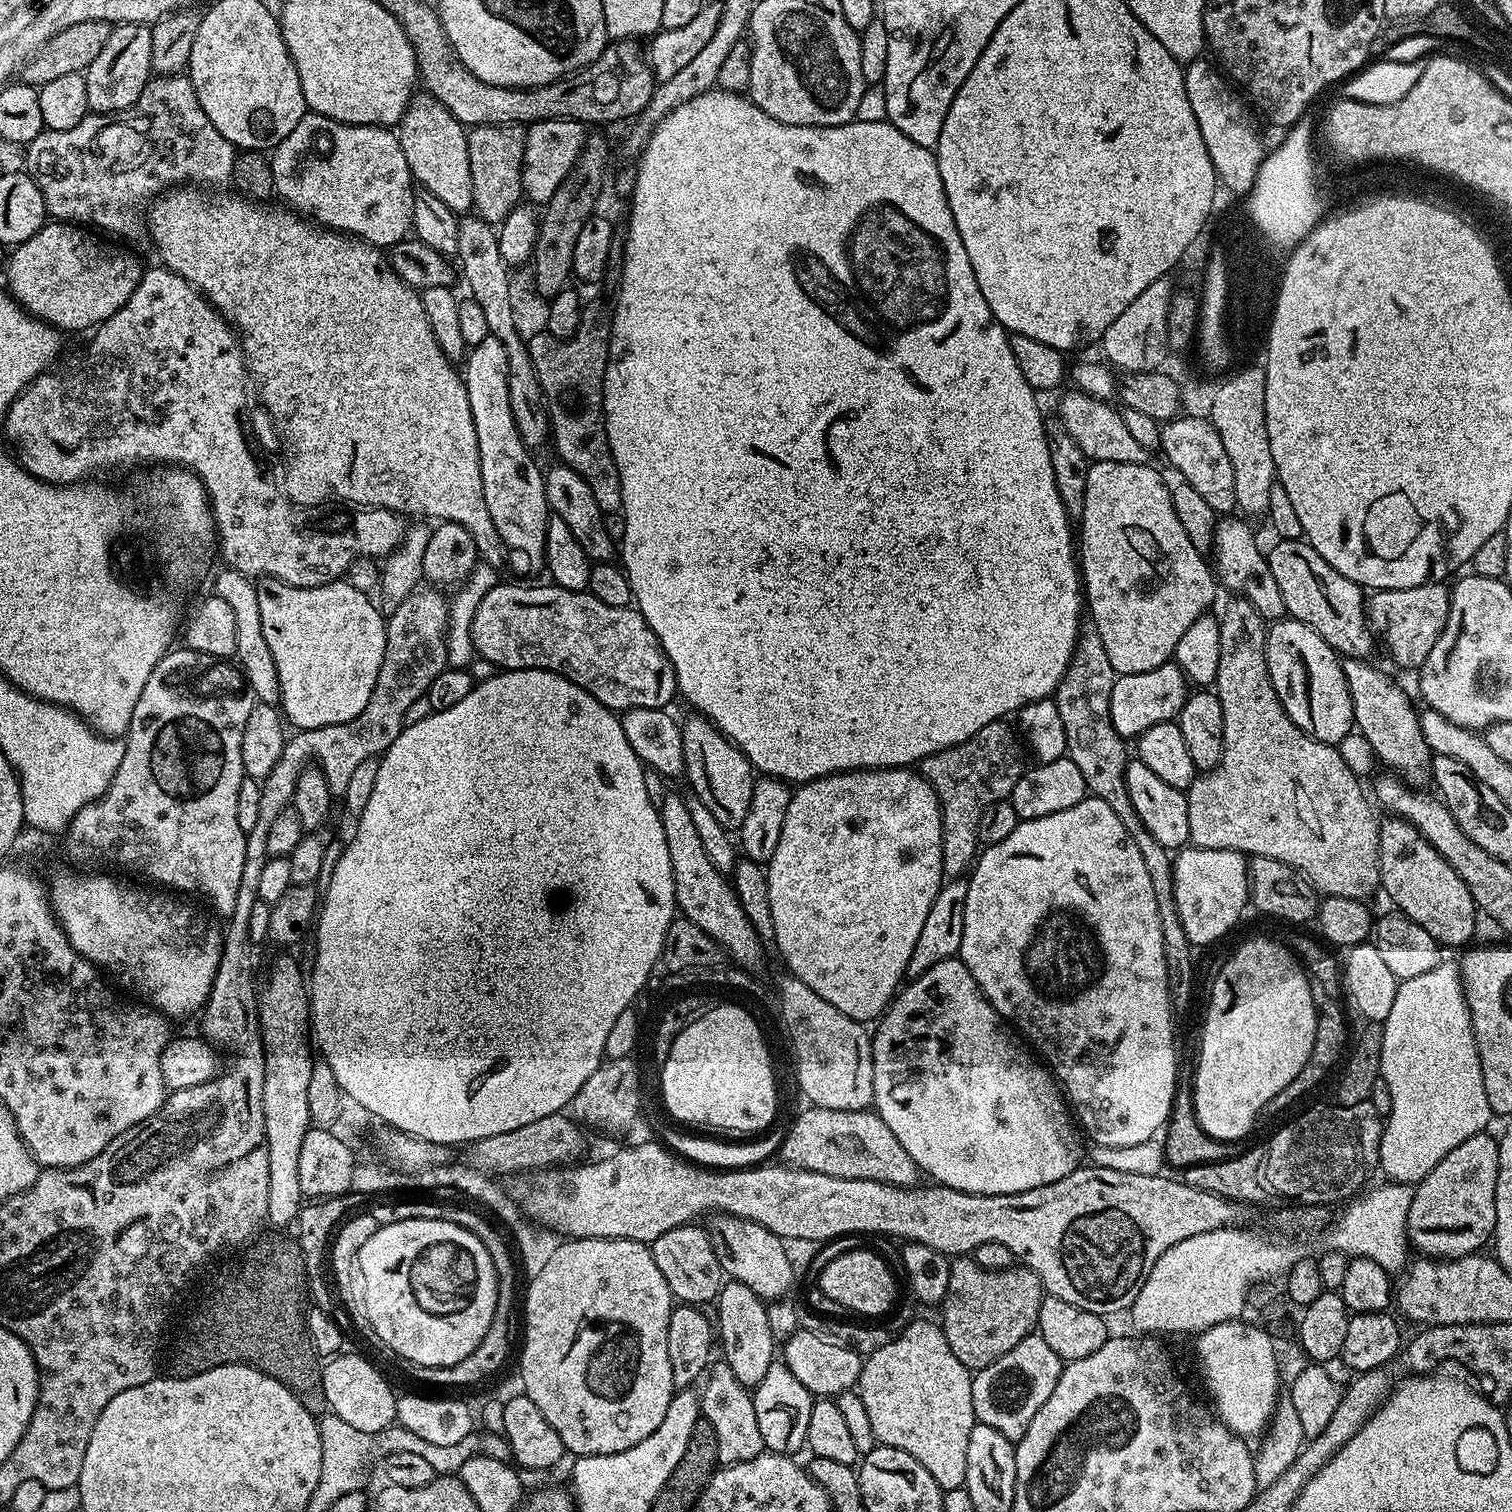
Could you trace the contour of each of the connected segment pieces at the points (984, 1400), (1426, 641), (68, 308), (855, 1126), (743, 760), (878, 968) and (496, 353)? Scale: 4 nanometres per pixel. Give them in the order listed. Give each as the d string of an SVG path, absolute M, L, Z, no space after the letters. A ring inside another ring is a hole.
M1029 1334L1014 1346L998 1362L990 1362L990 1366L979 1369L972 1377L972 1397L974 1398L974 1414L979 1423L998 1430L1007 1440L1019 1442L1026 1434L1030 1422L1034 1422L1034 1414L1042 1410L1042 1402L1054 1394L1054 1386L1058 1386L1058 1378L1062 1361L1039 1334Z
M1433 582L1409 588L1382 588L1373 591L1366 600L1368 622L1375 639L1388 647L1392 660L1400 668L1418 670L1424 665L1428 651L1438 642L1446 626L1452 605L1447 583Z
M48 222L38 230L38 234L34 234L34 238L26 238L26 242L15 245L16 256L8 260L6 288L12 299L37 320L43 320L45 324L65 333L80 332L83 328L95 329L115 312L122 310L130 294L134 294L136 281L146 271L145 265L140 265L140 260L134 253L127 252L124 248L115 248L91 234L94 235L87 227L77 226L72 222Z
M808 1106L793 1122L792 1129L783 1133L778 1156L787 1167L830 1174L830 1178L869 1180L899 1188L910 1188L917 1183L914 1158L906 1154L902 1142L894 1138L894 1130L890 1130L890 1126L872 1110L859 1112Z
M699 714L682 724L684 730L684 773L687 787L703 804L722 822L722 826L729 830L738 830L742 822L746 822L746 814L750 814L750 798L754 783L754 769L752 763L740 752L739 748L723 736L709 720Z
M911 767L866 768L854 772L835 772L832 776L823 776L808 784L799 785L790 798L786 822L782 822L778 850L774 850L774 858L770 858L766 865L770 886L770 914L774 918L776 935L774 947L780 951L780 956L788 967L785 969L806 982L806 986L810 986L810 990L814 990L818 998L826 998L826 1002L830 1002L834 1010L842 1010L842 1014L861 1022L872 1019L875 1021L892 1003L905 979L910 954L914 954L914 946L918 942L918 934L922 934L922 922L926 922L926 914L930 914L930 906L934 906L934 898L946 880L942 866L942 805L936 789L921 773L920 776Z
M489 334L482 342L471 345L467 349L462 362L462 375L466 394L470 398L470 414L474 414L474 430L478 434L478 458L482 466L482 494L486 494L486 506L490 510L490 518L494 518L494 526L502 538L504 547L508 549L507 563L512 564L516 572L536 572L545 567L544 547L546 546L546 526L550 509L546 490L544 489L544 472L536 465L530 448L519 436L515 424L514 410L511 409L510 387L507 382L506 347L498 337Z

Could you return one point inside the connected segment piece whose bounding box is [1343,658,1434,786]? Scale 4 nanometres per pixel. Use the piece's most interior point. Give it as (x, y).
(1390, 724)

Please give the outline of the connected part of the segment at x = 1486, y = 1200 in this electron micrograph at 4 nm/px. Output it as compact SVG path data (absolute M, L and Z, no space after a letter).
M1487 1131L1466 1138L1462 1146L1454 1146L1426 1178L1415 1185L1414 1202L1406 1213L1406 1240L1417 1248L1424 1258L1438 1260L1457 1260L1459 1256L1471 1256L1479 1253L1484 1243L1493 1239L1496 1231L1496 1187L1498 1186L1498 1154L1500 1145L1495 1135L1488 1136Z

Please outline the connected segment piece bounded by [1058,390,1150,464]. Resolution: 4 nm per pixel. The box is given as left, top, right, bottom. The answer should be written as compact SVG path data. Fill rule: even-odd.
M1071 390L1060 400L1058 419L1064 429L1078 442L1078 446L1086 453L1089 461L1105 460L1106 462L1130 462L1131 464L1147 464L1150 460L1149 449L1139 444L1126 427L1123 415L1115 412L1109 401L1088 396L1085 392Z

